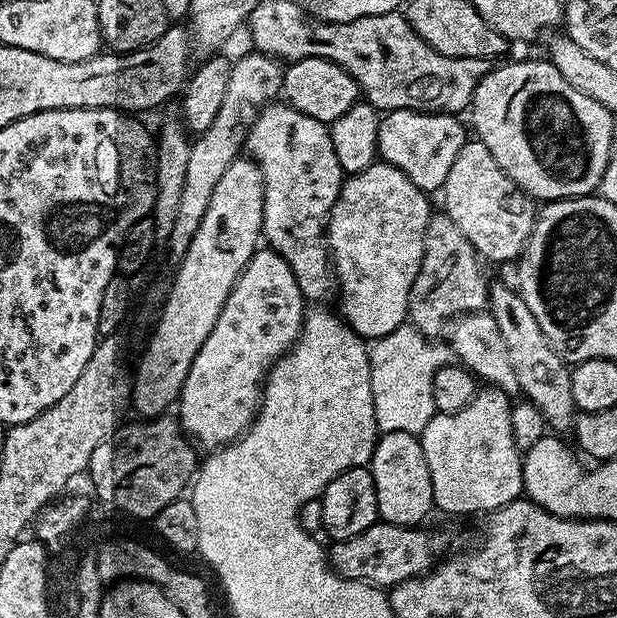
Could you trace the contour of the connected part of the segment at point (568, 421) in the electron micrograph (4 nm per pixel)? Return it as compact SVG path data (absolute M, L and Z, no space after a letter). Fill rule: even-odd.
M499 281L493 282L488 288L488 307L506 341L506 353L510 353L510 365L514 365L514 377L518 377L523 398L535 404L553 432L571 432L578 412L572 392L572 372L564 356L542 333L542 325L538 325L519 291L511 291Z

